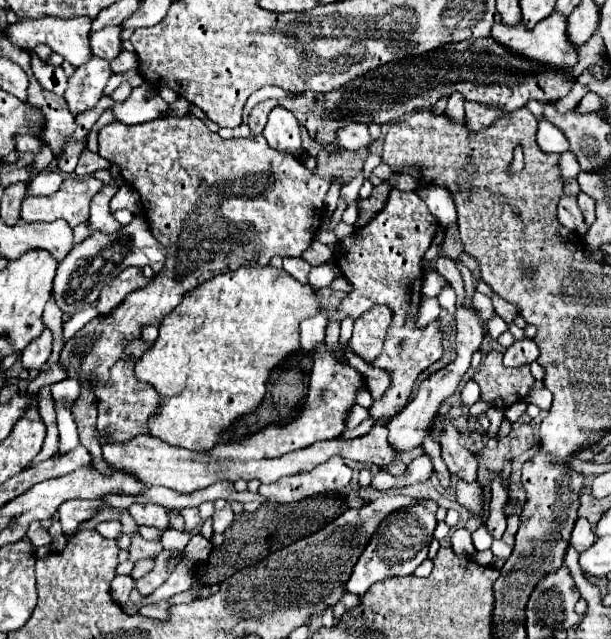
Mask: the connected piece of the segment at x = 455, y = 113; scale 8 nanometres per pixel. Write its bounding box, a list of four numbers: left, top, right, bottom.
[444,95,464,123]

